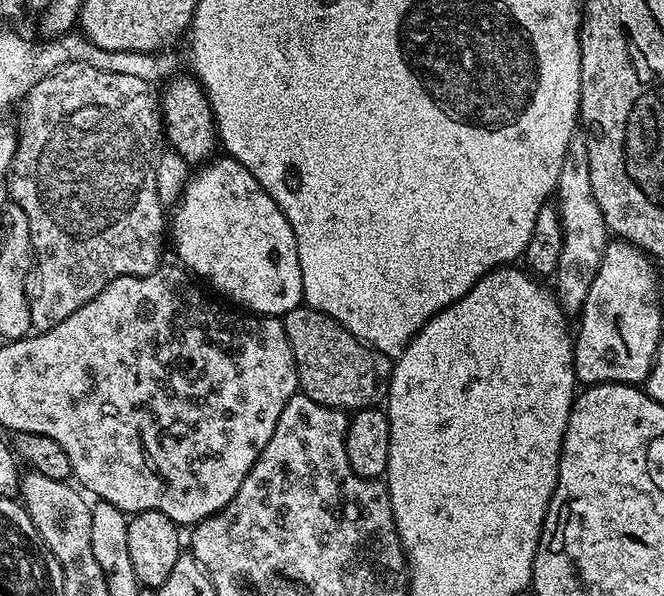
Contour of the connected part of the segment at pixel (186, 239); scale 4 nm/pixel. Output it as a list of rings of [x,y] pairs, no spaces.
[[[224,154],[221,157],[221,160],[205,163],[197,171],[201,172],[189,179],[184,185],[184,195],[175,205],[173,212],[176,213],[173,216],[171,213],[170,240],[176,243],[176,256],[181,260],[177,261],[193,277],[209,280],[222,295],[233,300],[233,305],[252,314],[283,318],[290,310],[301,307],[304,298],[294,230],[286,214],[282,214],[274,198],[266,194],[258,178],[254,178],[254,174],[250,174],[250,170],[246,170],[246,166],[239,164],[233,156]]]

